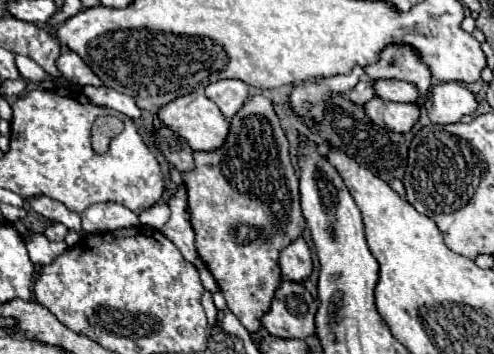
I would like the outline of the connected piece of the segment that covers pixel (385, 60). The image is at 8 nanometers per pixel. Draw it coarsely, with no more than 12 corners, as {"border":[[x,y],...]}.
{"border":[[386,44],[372,80],[404,80],[420,90],[418,106],[432,84],[430,68],[410,44]]}

